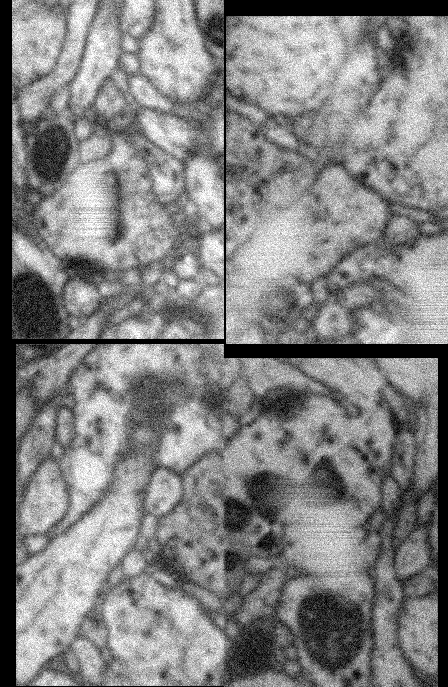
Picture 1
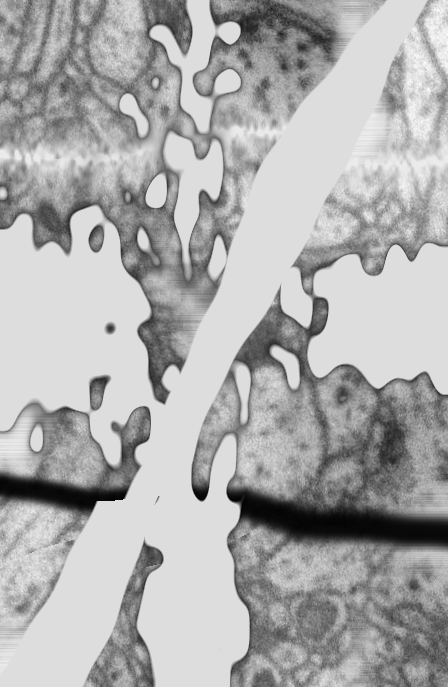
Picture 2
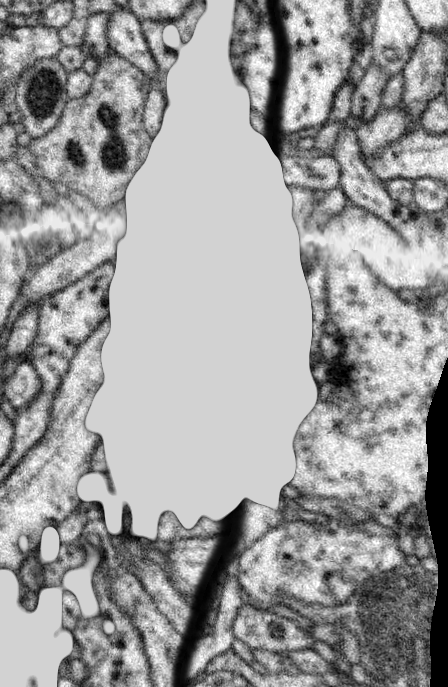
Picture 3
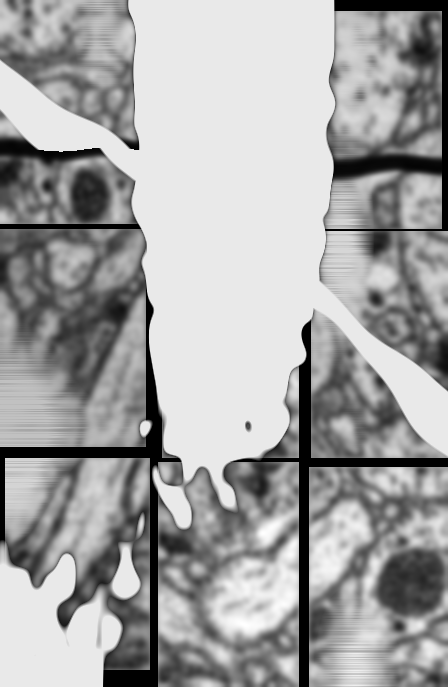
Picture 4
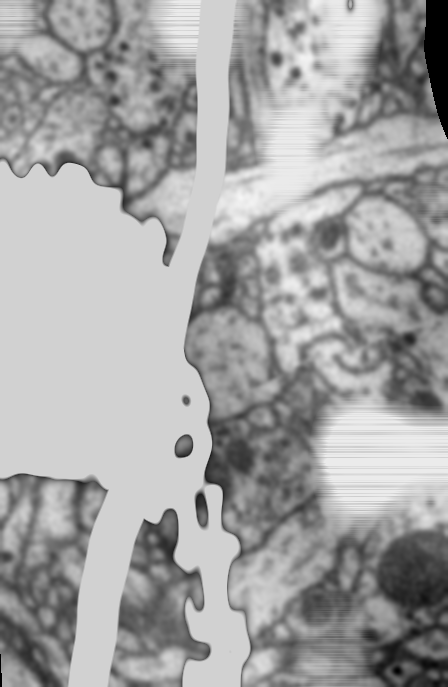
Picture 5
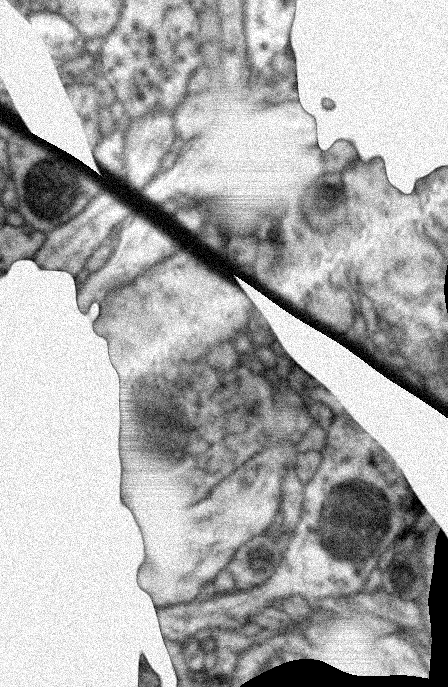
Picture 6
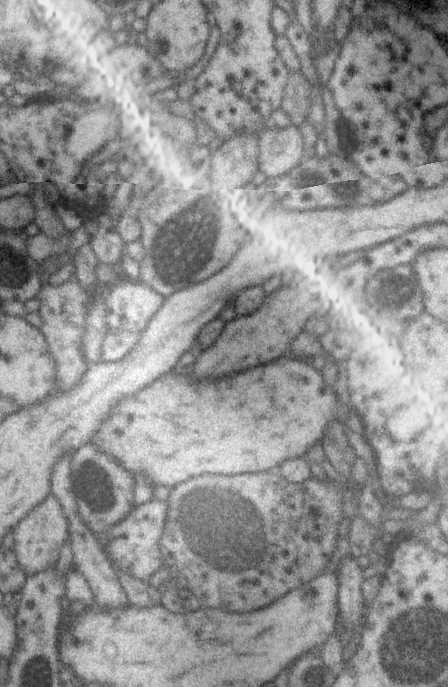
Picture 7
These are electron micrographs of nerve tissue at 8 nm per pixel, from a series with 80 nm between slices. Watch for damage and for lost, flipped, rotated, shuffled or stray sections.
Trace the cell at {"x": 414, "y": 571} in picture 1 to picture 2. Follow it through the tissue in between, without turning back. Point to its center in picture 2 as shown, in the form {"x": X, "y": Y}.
{"x": 438, "y": 233}

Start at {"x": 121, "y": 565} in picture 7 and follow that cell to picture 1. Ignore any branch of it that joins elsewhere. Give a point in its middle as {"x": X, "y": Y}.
{"x": 166, "y": 487}

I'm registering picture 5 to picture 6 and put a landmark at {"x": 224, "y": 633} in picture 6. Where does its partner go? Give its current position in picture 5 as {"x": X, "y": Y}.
{"x": 289, "y": 682}

